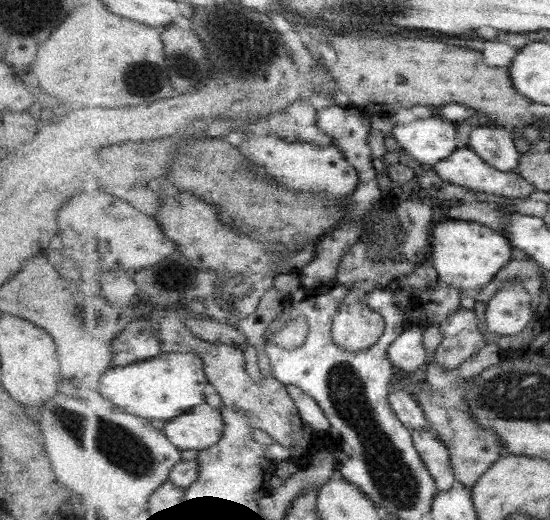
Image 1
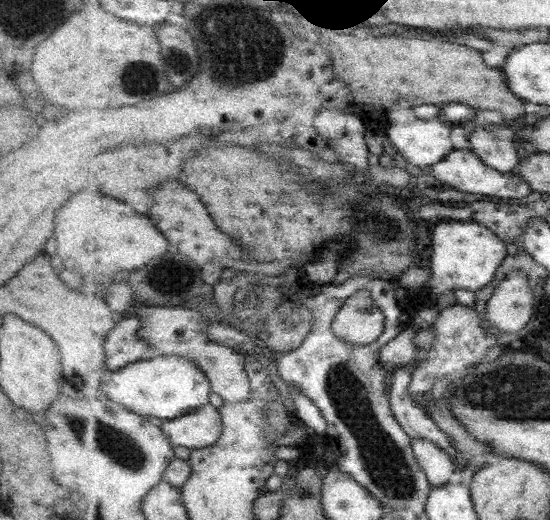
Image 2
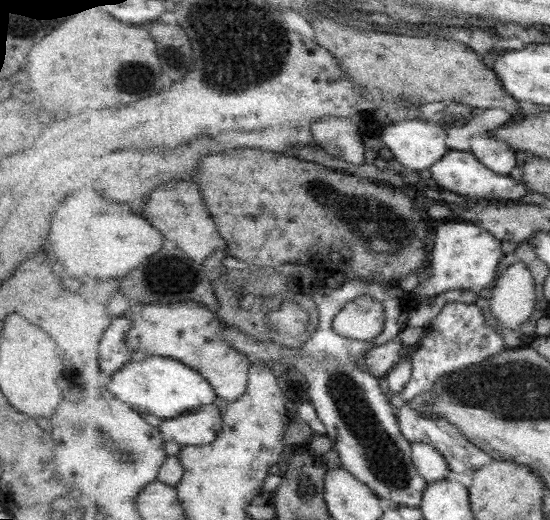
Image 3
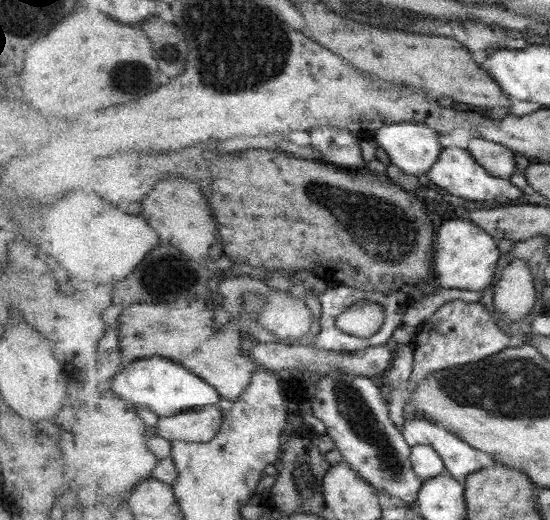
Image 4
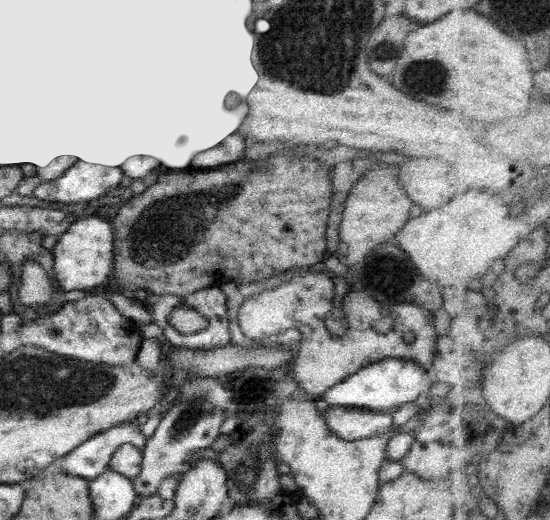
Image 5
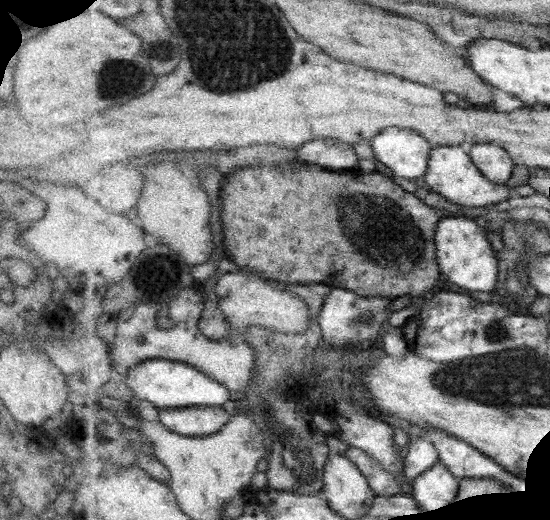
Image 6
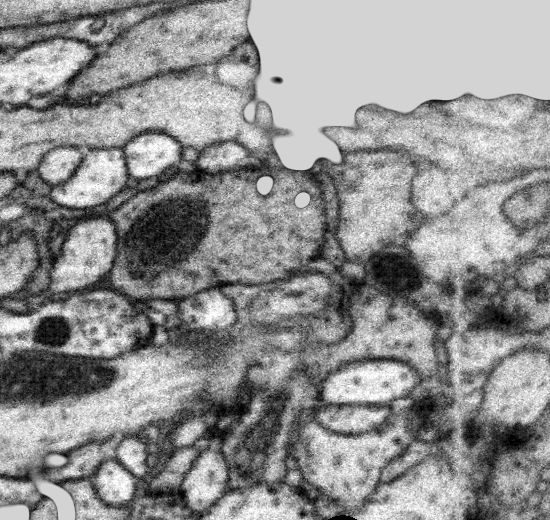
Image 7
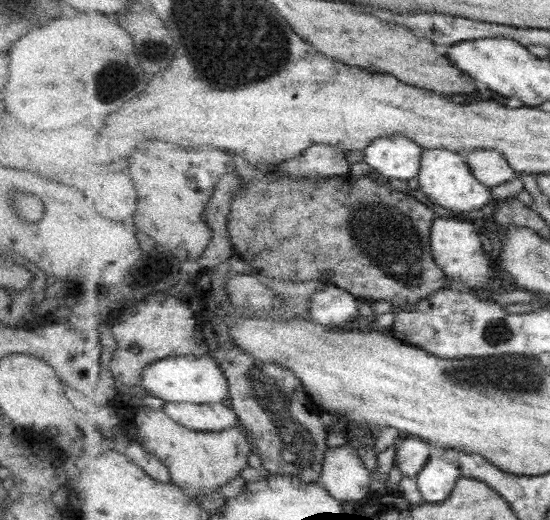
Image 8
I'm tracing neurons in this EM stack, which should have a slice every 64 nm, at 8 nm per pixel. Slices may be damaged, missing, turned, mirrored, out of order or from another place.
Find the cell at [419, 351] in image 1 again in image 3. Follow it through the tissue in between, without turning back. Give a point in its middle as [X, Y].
[381, 360]

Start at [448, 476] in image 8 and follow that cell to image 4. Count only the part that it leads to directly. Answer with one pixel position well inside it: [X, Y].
[442, 500]

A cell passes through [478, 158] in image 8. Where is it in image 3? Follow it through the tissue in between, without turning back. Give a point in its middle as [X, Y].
[500, 157]

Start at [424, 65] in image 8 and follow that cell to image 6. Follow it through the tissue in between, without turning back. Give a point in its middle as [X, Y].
[360, 34]

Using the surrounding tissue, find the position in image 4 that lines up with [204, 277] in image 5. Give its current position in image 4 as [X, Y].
[345, 277]

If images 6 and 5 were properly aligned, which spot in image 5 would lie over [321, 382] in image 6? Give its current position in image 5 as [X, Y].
[228, 382]

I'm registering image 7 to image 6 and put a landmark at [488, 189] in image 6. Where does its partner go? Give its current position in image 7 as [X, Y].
[61, 189]

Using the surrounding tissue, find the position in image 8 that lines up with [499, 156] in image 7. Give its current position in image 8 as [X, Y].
[50, 156]

